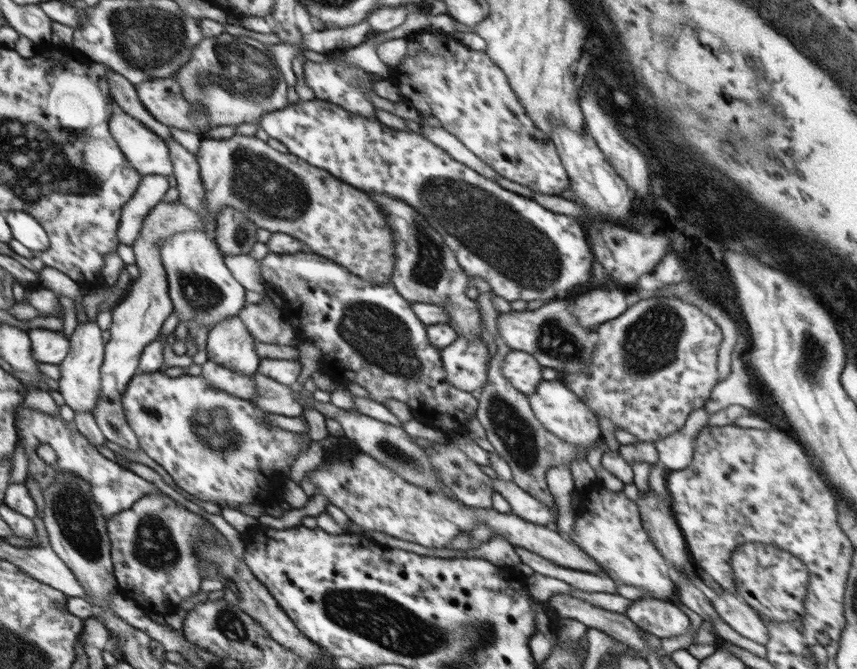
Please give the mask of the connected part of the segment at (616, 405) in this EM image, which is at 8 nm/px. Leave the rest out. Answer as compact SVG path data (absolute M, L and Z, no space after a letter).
M631 298L631 301L624 313L617 318L608 320L599 324L594 330L597 336L596 346L590 366L581 373L564 373L561 374L561 381L566 385L578 398L585 402L589 409L597 416L604 416L614 423L614 426L620 430L626 430L630 434L634 434L640 441L654 442L656 439L668 436L673 432L680 430L688 420L689 414L703 408L706 401L710 398L712 389L718 383L718 347L723 342L723 332L721 328L712 321L708 315L702 310L698 310L698 305L682 302L678 298L647 298L636 299Z

